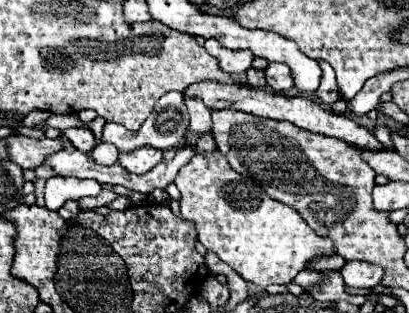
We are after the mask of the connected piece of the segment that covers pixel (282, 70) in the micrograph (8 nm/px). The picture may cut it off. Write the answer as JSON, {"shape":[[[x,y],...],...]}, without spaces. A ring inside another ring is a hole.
{"shape":[[[273,62],[267,66],[265,70],[265,78],[267,78],[267,84],[275,90],[275,92],[283,92],[283,90],[289,90],[293,86],[293,78],[291,78],[291,70],[287,64],[279,64],[279,62]]]}

